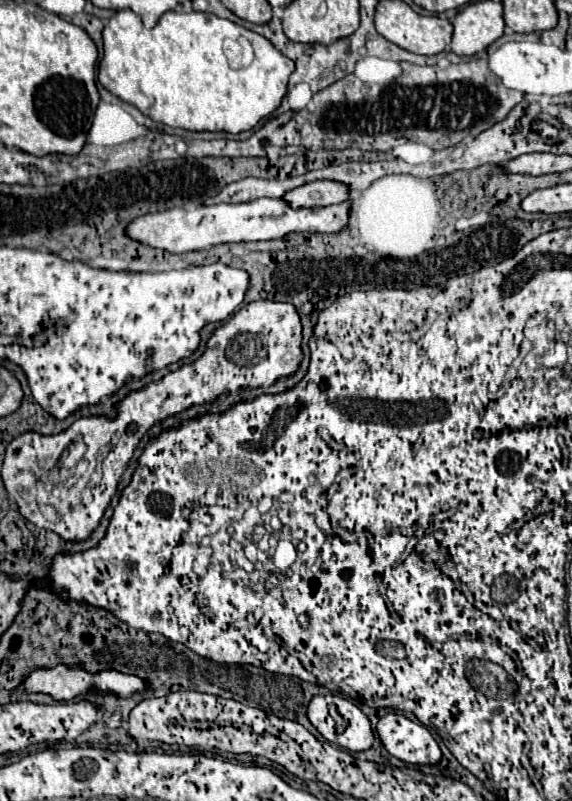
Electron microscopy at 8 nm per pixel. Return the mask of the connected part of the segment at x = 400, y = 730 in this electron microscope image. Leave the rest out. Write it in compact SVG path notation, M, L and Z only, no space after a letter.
M385 714L377 722L377 734L387 752L407 764L437 764L441 760L439 744L431 732L403 714Z

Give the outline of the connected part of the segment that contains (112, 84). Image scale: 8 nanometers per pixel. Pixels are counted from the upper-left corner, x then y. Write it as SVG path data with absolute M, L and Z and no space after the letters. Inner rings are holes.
M119 10L111 20L109 24L105 26L103 30L103 38L105 38L105 52L103 52L103 60L99 64L99 82L115 96L119 96L123 102L127 104L133 104L137 106L145 116L149 116L151 120L155 122L163 122L167 126L177 126L177 128L183 128L183 130L191 130L191 132L203 132L203 130L209 130L209 132L229 132L229 134L239 134L239 132L247 132L251 128L255 128L263 118L271 116L279 106L281 106L281 100L287 92L287 84L289 84L289 76L293 74L295 70L295 62L289 60L287 56L283 56L265 36L261 34L255 34L251 30L231 20L223 20L215 14L205 14L205 12L191 12L191 14L179 14L179 12L165 12L161 16L161 20L157 22L155 28L145 28L141 18L133 12L133 10Z

